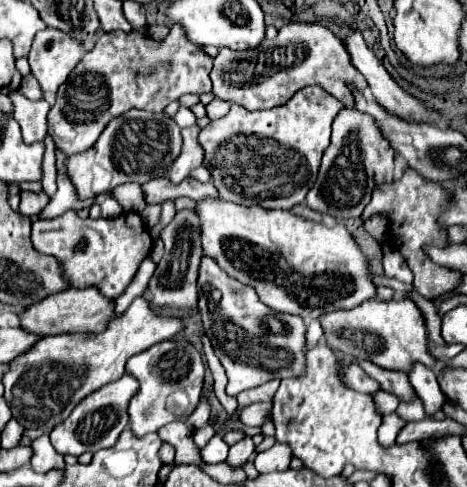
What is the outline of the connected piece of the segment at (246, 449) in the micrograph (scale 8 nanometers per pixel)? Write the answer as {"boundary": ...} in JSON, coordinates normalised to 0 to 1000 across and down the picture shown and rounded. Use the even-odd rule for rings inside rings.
{"boundary":[[[520,897],[512,910],[503,910],[499,918],[490,918],[490,938],[486,938],[482,951],[490,959],[499,959],[499,963],[520,959],[533,947],[533,938],[537,938],[542,926],[546,926],[546,914],[542,914],[537,897]]]}

